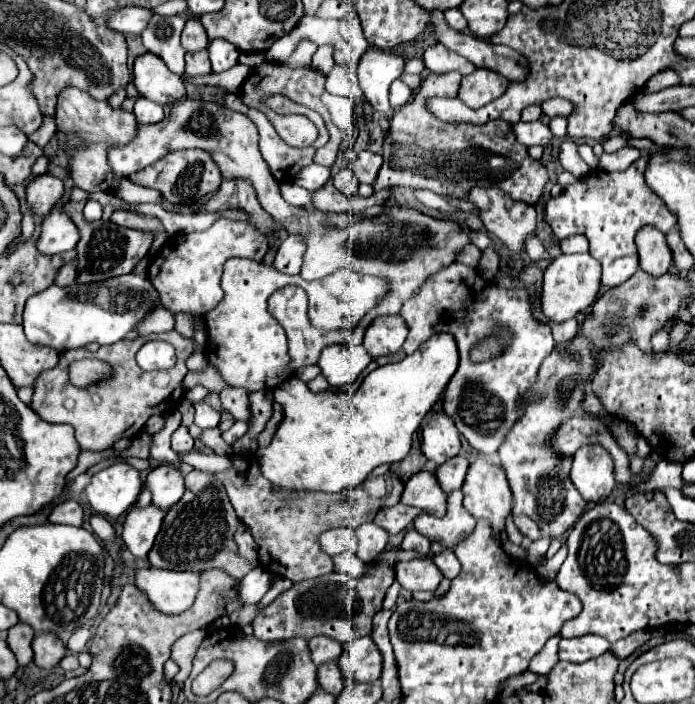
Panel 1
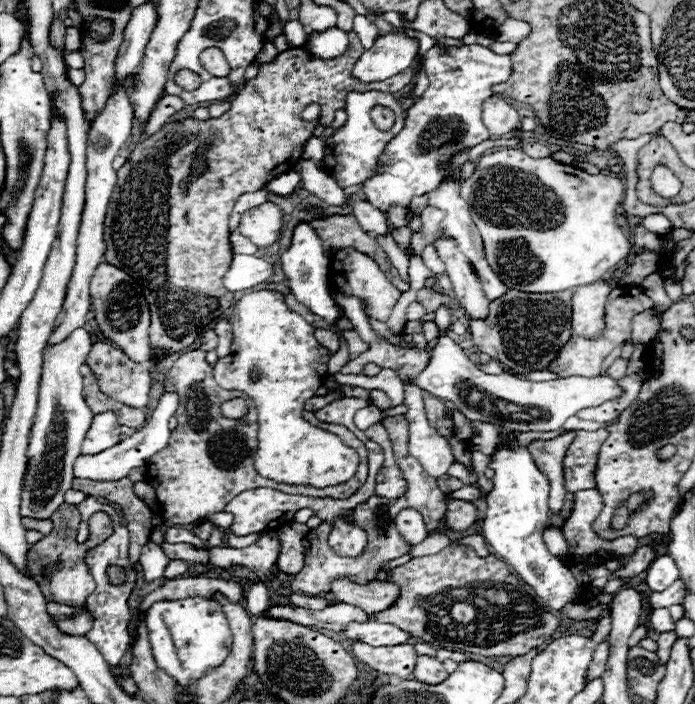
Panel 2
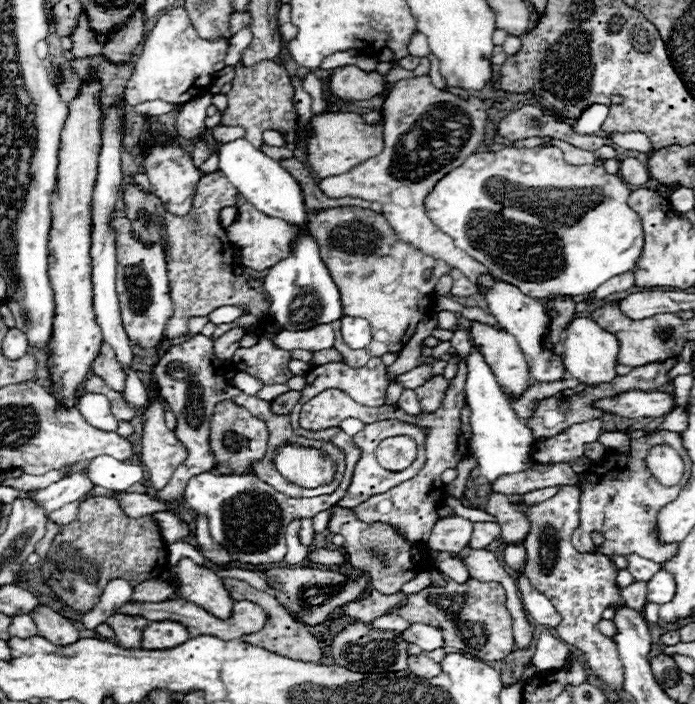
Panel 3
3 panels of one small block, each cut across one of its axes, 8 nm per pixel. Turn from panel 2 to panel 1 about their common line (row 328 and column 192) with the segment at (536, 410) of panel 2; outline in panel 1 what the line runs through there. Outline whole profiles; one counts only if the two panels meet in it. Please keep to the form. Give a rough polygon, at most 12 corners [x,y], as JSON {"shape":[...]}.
{"shape":[[188,428],[172,434],[172,450],[186,454],[192,450],[194,440]]}

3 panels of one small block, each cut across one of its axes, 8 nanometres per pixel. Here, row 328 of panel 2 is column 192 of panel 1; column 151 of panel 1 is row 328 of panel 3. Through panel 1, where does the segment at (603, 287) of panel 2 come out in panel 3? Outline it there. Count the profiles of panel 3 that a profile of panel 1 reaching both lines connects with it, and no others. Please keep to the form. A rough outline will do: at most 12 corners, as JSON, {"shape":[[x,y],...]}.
{"shape":[[590,318],[566,328],[562,358],[584,386],[610,384],[620,342]]}

